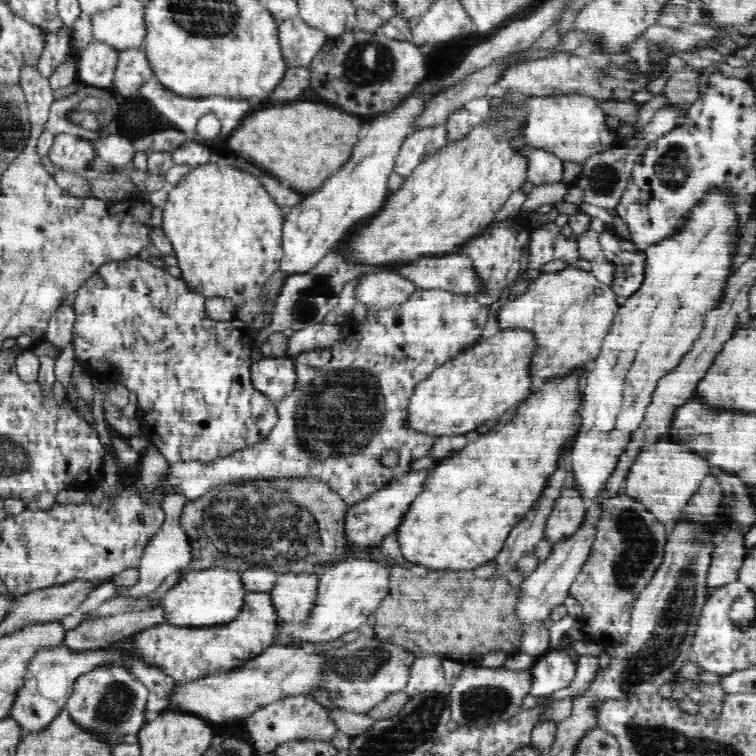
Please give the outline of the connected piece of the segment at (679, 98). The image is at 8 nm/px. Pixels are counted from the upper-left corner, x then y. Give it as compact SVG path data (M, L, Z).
M686 66L685 71L674 73L667 81L664 96L670 99L672 107L684 107L690 109L690 106L700 95L701 86L698 85L699 76Z

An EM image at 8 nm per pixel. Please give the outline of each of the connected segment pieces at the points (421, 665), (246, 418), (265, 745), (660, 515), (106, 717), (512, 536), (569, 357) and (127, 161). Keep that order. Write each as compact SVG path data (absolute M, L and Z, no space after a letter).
M437 655L426 658L417 656L411 668L411 674L411 680L405 690L405 693L411 697L430 692L445 683L444 668L442 668L441 660Z
M138 257L112 260L100 265L96 272L92 273L82 286L74 293L71 299L72 311L74 311L72 352L79 364L87 368L91 378L98 382L108 383L110 386L122 385L129 391L136 392L137 413L136 419L140 423L141 436L153 442L165 456L167 462L178 460L209 460L228 456L236 450L264 440L270 429L276 424L276 402L271 401L264 394L256 391L250 383L250 364L252 364L251 350L254 345L250 337L250 327L241 323L240 319L232 318L229 321L216 321L208 317L204 310L205 296L200 294L183 277L176 278L162 267L156 267L150 261L141 260Z
M314 696L272 701L270 704L262 705L256 709L256 712L252 712L244 723L247 725L250 741L262 754L272 753L272 748L276 744L284 742L326 741L330 743L341 732L335 711L316 702Z
M646 448L631 468L625 494L645 504L648 512L654 514L660 522L671 525L686 514L691 498L696 496L703 486L703 480L714 471L711 461L699 454L660 452Z
M118 662L104 664L78 676L68 697L66 707L85 728L103 729L103 732L123 733L120 742L129 741L131 733L143 727L142 712L148 700L148 690L140 678Z
M562 460L562 465L559 466L559 470L555 472L551 478L551 482L548 483L543 495L534 503L532 510L527 512L527 515L509 532L504 542L503 548L497 553L497 556L492 560L492 566L494 566L494 572L492 572L493 578L508 578L508 574L515 571L517 563L532 552L535 545L544 539L545 532L547 530L547 522L553 511L555 500L559 498L562 486L564 486L564 472L569 467L568 461Z
M570 262L563 270L544 273L518 299L502 302L497 307L499 329L516 324L538 332L540 351L534 358L534 378L539 381L598 358L620 305L611 285Z
M121 135L100 138L98 141L92 142L92 146L94 156L98 156L104 162L108 162L110 166L121 170L131 166L135 149L132 147L131 141Z

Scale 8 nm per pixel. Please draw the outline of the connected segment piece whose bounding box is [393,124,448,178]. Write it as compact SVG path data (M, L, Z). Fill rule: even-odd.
M443 124L416 129L400 147L393 166L394 174L409 177L425 156L446 144L446 140L447 129Z

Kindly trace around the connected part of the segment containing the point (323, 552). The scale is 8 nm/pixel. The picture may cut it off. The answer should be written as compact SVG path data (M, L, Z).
M306 477L306 478L264 478L262 480L246 480L240 479L232 481L225 485L213 488L208 494L200 497L194 502L183 505L182 524L186 529L186 534L190 537L192 549L194 549L194 560L190 566L182 570L182 575L193 571L202 571L212 568L232 569L233 571L242 571L246 568L264 568L272 569L280 573L303 573L310 570L313 563L318 561L330 560L338 556L340 548L345 544L345 539L342 537L344 534L344 522L348 505L344 502L343 496L336 492L331 486L322 482L321 477Z

